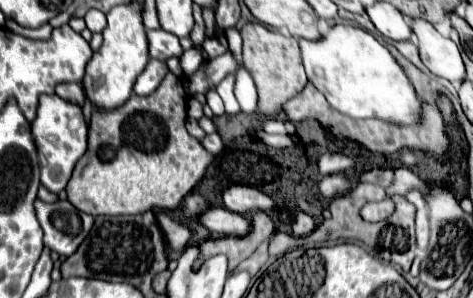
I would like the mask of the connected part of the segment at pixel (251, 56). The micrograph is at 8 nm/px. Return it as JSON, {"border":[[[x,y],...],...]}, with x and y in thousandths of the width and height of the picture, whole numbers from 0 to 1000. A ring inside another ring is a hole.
{"border":[[[548,74],[518,81],[507,97],[507,111],[514,134],[512,218],[526,228],[531,255],[543,282],[543,309],[548,309],[548,369],[543,376],[577,389],[590,376],[598,342],[619,329],[619,315],[632,315],[649,282],[645,228],[636,208],[632,141],[628,141],[628,128],[619,128],[619,121],[607,128],[594,107],[569,101],[564,87],[556,87]]]}

